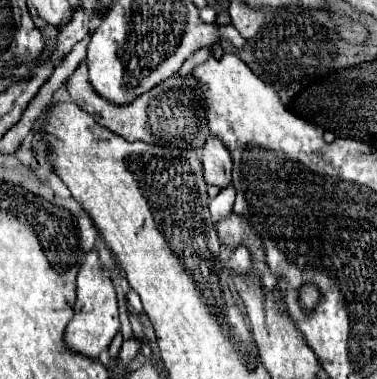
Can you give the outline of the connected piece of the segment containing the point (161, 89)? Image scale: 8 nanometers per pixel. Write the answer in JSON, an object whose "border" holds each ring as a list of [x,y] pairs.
{"border":[[[81,61],[75,73],[67,79],[67,91],[83,111],[97,119],[97,123],[117,135],[123,135],[127,141],[145,141],[159,147],[169,145],[177,149],[189,149],[195,147],[199,141],[203,143],[207,135],[211,135],[207,127],[207,107],[203,107],[199,83],[195,83],[195,77],[191,75],[175,73],[173,77],[165,79],[165,83],[159,83],[151,91],[139,95],[135,103],[115,105],[107,103],[107,99],[103,99],[101,95],[95,95],[95,89],[87,79],[87,63]]]}

